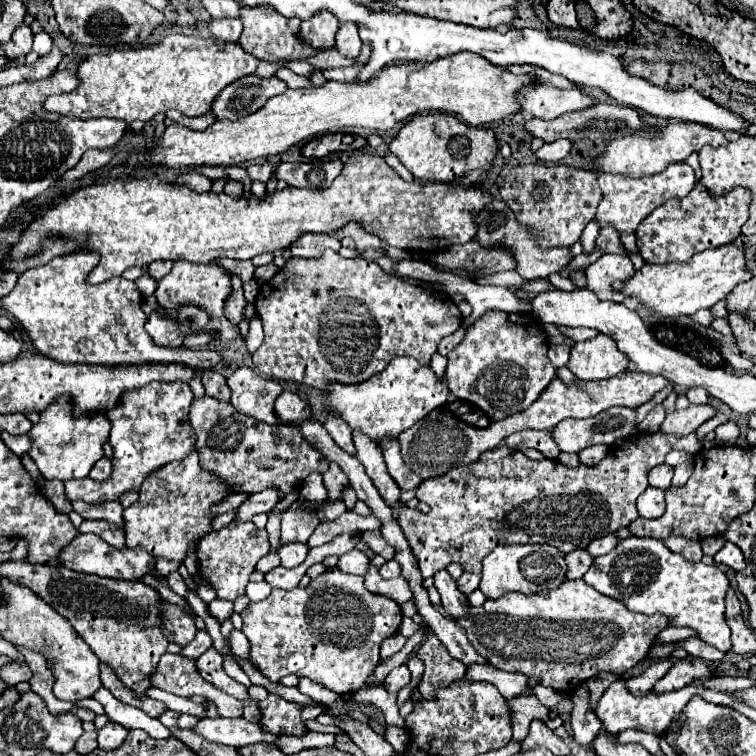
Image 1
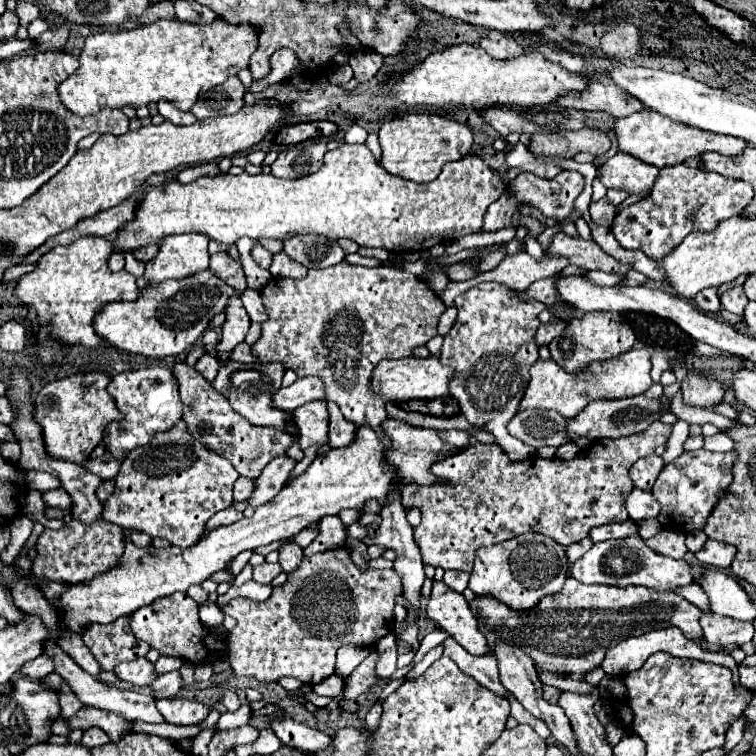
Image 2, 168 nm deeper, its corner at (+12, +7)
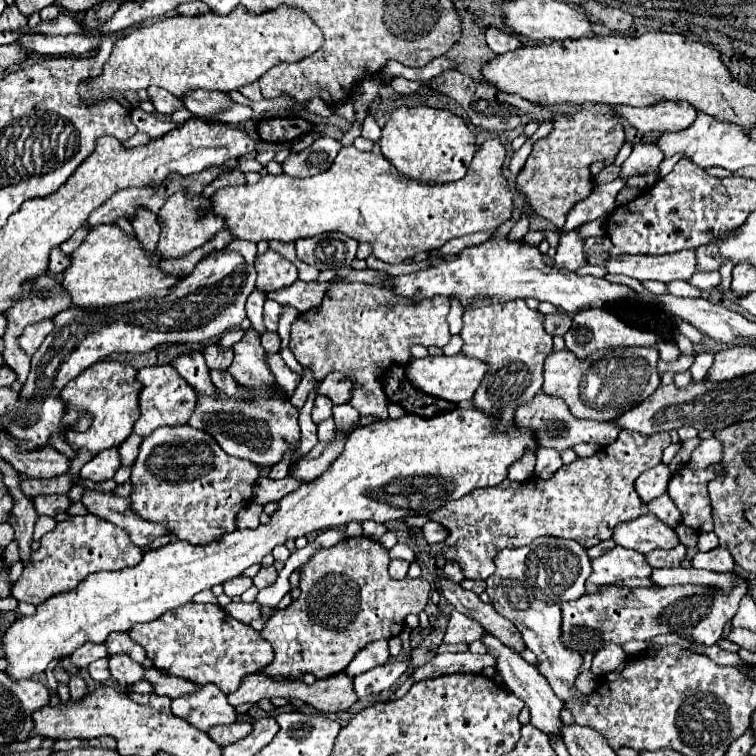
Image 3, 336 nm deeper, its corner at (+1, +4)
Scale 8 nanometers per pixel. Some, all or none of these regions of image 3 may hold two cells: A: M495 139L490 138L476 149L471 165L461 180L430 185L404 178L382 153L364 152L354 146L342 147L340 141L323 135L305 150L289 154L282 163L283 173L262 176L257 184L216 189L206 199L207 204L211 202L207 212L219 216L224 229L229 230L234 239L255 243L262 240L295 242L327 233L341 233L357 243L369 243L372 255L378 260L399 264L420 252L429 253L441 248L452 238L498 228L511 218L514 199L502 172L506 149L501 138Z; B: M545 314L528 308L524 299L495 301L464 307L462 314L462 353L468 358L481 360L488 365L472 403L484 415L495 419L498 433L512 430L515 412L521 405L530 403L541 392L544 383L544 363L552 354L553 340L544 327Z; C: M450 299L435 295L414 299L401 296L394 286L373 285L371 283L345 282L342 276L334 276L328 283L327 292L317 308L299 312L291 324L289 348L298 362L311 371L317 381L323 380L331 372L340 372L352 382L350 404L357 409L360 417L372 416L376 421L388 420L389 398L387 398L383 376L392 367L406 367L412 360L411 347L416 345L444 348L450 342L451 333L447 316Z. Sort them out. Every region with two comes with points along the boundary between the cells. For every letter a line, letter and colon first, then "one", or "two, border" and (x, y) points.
A: two, border (341, 146), (332, 164), (320, 173), (304, 177), (291, 177), (283, 173)
B: one
C: one

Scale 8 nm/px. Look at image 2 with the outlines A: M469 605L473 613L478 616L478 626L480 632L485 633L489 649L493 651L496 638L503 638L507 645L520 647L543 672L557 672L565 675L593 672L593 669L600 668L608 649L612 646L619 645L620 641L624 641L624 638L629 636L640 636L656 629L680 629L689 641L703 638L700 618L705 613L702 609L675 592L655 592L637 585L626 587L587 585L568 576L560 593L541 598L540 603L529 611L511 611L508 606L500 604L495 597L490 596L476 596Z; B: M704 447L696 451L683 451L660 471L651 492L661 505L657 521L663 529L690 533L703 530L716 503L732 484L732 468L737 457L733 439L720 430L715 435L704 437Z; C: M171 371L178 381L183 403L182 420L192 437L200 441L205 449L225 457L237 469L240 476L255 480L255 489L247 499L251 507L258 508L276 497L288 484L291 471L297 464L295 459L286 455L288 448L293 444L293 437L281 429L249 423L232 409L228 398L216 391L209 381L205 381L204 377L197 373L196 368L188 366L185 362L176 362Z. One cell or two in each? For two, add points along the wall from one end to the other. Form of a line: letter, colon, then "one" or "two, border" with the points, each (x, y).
A: one
B: two, border (703, 448), (712, 451), (733, 450)
C: two, border (285, 455), (273, 458), (255, 480)

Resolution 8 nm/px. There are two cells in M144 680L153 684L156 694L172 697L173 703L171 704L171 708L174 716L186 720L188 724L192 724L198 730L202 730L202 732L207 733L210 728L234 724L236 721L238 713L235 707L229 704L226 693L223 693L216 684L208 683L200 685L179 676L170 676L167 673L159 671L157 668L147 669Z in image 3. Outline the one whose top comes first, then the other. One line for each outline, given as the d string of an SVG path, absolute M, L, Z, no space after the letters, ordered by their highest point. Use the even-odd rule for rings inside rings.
M157 668L147 669L144 680L153 684L154 691L160 696L170 696L172 699L191 695L201 690L202 685L191 682L179 676L170 676Z
M212 683L202 685L201 690L191 695L173 699L171 708L174 716L186 720L188 724L192 724L198 730L206 733L215 726L234 724L238 714L235 707L227 701L226 693L223 693L216 684Z

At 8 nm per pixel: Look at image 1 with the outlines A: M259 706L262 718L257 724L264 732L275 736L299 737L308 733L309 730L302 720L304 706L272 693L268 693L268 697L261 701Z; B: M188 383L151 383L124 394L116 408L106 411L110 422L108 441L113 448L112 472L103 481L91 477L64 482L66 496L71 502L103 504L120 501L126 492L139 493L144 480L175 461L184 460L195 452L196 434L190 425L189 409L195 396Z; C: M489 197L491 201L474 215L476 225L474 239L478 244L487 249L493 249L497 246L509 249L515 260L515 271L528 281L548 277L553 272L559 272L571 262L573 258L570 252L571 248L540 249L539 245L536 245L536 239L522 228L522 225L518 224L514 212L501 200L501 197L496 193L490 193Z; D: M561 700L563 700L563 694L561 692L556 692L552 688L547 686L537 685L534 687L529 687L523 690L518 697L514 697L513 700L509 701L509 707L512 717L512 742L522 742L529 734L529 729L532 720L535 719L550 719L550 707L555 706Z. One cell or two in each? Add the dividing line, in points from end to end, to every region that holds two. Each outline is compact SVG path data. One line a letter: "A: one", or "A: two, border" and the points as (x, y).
A: one
B: one
C: one
D: two, border (531, 687), (531, 692), (548, 708)

